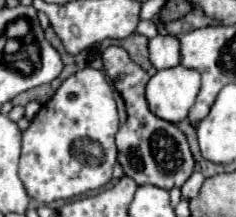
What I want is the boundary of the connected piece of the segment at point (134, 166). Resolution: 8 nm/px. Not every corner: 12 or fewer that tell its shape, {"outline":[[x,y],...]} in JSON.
{"outline":[[126,49],[102,53],[126,101],[118,161],[138,185],[182,187],[194,171],[184,133],[148,109],[150,75]]}

